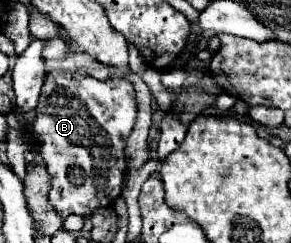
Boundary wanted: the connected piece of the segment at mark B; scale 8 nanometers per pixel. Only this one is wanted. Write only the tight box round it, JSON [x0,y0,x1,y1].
[34,75,136,219]

